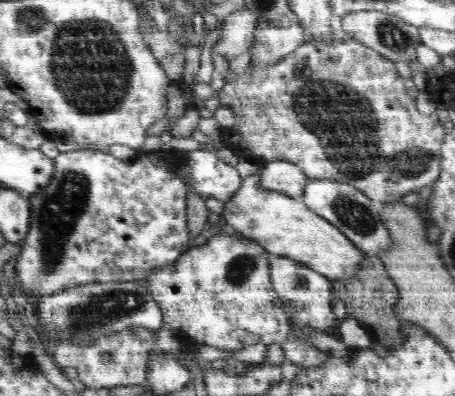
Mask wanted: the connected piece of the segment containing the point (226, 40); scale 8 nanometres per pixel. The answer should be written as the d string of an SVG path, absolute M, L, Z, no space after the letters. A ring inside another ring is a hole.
M244 7L228 15L224 20L220 39L213 48L213 55L224 55L229 62L229 59L243 54L253 44L258 22L258 14L245 10Z

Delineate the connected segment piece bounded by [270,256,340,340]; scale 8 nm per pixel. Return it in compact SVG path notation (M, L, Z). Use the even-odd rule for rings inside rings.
M274 256L270 268L270 280L280 298L288 298L293 302L294 315L296 315L296 319L293 320L295 338L303 340L302 333L299 332L302 328L313 328L313 330L328 333L335 331L338 327L340 320L336 319L331 305L333 300L332 280L327 276L308 268L304 263L288 257Z

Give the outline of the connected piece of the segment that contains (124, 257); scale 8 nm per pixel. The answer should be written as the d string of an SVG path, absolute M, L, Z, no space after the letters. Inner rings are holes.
M90 148L74 150L73 152L62 152L54 161L54 174L52 174L52 180L48 184L48 188L40 190L38 194L30 194L27 196L30 201L30 224L29 231L26 238L22 241L21 251L16 256L17 262L14 269L15 283L20 290L24 291L26 297L29 297L31 301L35 302L44 296L50 296L58 294L66 289L74 288L76 286L82 286L88 283L107 283L110 281L139 281L140 279L147 278L148 274L152 270L160 269L162 266L168 266L176 262L182 254L186 253L191 244L189 242L190 234L188 230L187 221L187 204L186 204L186 190L188 186L191 186L195 193L200 195L200 198L206 200L207 198L216 198L220 202L225 203L236 194L236 191L242 184L242 176L236 167L222 162L215 152L208 152L207 150L192 150L192 152L177 153L177 152L153 152L158 157L158 160L151 160L147 158L144 153L139 153L136 158L130 162L120 160L109 154L106 149ZM182 158L182 161L186 161L185 164L189 166L189 174L187 177L180 177L180 171L176 167L176 163Z

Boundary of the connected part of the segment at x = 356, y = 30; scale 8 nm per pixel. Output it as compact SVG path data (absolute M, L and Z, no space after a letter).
M360 11L342 17L342 27L346 33L358 40L362 45L372 48L383 58L398 62L417 62L416 50L421 46L419 28L399 20L398 18L380 13L379 11Z

